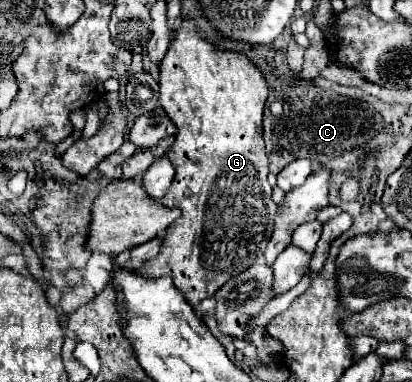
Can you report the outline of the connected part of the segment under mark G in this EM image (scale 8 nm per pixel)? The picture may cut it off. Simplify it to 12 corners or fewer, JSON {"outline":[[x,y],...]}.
{"outline":[[190,19],[160,63],[178,127],[138,269],[192,307],[254,265],[278,207],[268,85]]}

